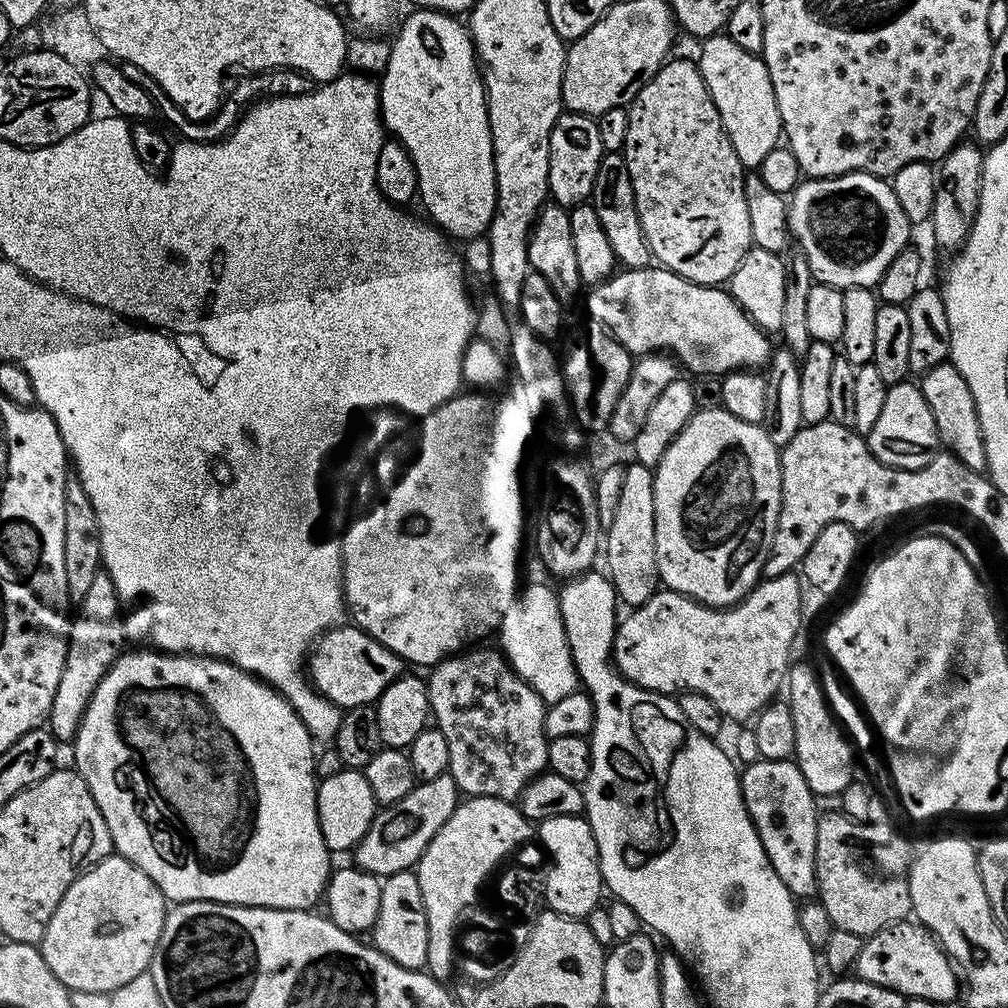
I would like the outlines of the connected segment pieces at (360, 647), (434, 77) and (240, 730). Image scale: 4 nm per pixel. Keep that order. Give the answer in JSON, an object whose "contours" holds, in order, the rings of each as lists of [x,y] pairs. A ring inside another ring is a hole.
{"contours":[[[[355,626],[331,628],[316,641],[307,661],[306,672],[310,683],[341,710],[363,704],[375,705],[376,699],[405,671],[405,661],[394,650],[382,646],[370,634]]],[[[421,8],[412,10],[412,13],[404,20],[404,25],[400,28],[396,40],[391,41],[392,49],[388,55],[388,65],[378,80],[378,91],[380,93],[380,118],[389,133],[410,154],[410,158],[416,167],[418,174],[419,203],[424,203],[424,208],[429,212],[431,223],[439,228],[441,232],[449,237],[461,236],[468,240],[471,236],[483,237],[488,231],[490,222],[496,213],[496,175],[494,174],[494,154],[492,153],[492,131],[488,121],[488,99],[484,97],[484,82],[481,73],[478,71],[478,61],[476,59],[476,48],[472,45],[472,33],[468,31],[463,23],[460,24],[455,15],[447,12],[435,12],[433,8]]],[[[140,650],[144,652],[125,651],[108,668],[108,673],[98,682],[98,690],[90,698],[90,702],[84,711],[84,717],[80,723],[80,729],[76,731],[74,747],[76,747],[75,771],[79,772],[81,778],[90,786],[90,794],[94,794],[94,802],[98,802],[98,810],[110,830],[113,849],[119,855],[126,857],[138,870],[142,870],[158,886],[158,890],[164,895],[165,901],[183,902],[186,900],[213,900],[219,904],[247,904],[250,908],[299,908],[308,910],[313,907],[316,899],[325,895],[328,887],[328,878],[333,871],[333,857],[330,855],[326,842],[322,838],[322,830],[318,826],[318,814],[316,813],[316,785],[318,777],[316,774],[317,749],[312,749],[314,737],[308,733],[306,726],[300,720],[300,715],[286,702],[286,698],[279,692],[275,692],[269,684],[263,680],[256,679],[248,672],[243,672],[238,666],[234,666],[225,660],[213,660],[211,656],[190,656],[187,654],[165,654],[159,650]]]]}

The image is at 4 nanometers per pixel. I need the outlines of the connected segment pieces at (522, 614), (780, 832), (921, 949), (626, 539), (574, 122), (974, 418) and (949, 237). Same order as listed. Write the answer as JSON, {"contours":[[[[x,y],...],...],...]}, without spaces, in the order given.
{"contours":[[[[532,584],[526,588],[517,595],[502,618],[498,648],[513,670],[542,697],[545,705],[550,705],[558,702],[558,698],[566,698],[566,694],[577,691],[576,667],[562,622],[559,595],[555,591],[548,592],[544,584]]],[[[761,758],[741,771],[740,789],[775,873],[795,899],[815,897],[817,822],[820,816],[815,810],[815,793],[810,790],[800,768],[792,760]]],[[[919,922],[887,924],[865,939],[862,954],[856,959],[855,975],[883,988],[893,988],[907,998],[930,998],[942,1006],[956,996],[958,972],[940,941]]],[[[632,462],[626,467],[626,479],[622,482],[622,498],[618,498],[618,510],[614,510],[614,522],[606,526],[606,539],[602,544],[602,560],[608,563],[606,575],[616,591],[617,601],[621,605],[628,604],[629,609],[647,602],[661,587],[654,542],[654,472],[645,464]]],[[[561,111],[558,122],[554,122],[554,130],[550,130],[549,197],[561,208],[569,210],[585,203],[592,195],[600,159],[605,154],[593,117],[583,116],[581,112]]],[[[945,362],[926,370],[918,383],[922,398],[926,398],[926,406],[930,406],[930,414],[934,414],[941,445],[967,468],[983,473],[988,466],[986,446],[982,438],[982,426],[978,422],[978,406],[974,406],[974,394],[970,394],[966,378],[958,374],[953,364]]],[[[961,142],[944,155],[938,164],[938,179],[934,194],[934,210],[930,221],[932,236],[944,248],[956,250],[968,239],[980,205],[980,187],[984,169],[985,149],[979,143]]]]}

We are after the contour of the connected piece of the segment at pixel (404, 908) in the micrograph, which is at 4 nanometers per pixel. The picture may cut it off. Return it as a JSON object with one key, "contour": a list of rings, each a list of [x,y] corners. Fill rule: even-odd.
{"contour":[[[415,871],[395,872],[383,877],[380,885],[378,918],[372,929],[372,944],[386,958],[403,968],[423,969],[428,962],[428,923],[426,906],[422,902],[422,886],[418,886]]]}

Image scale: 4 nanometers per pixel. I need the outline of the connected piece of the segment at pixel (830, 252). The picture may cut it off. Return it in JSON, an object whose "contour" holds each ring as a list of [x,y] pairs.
{"contour":[[[847,172],[826,178],[804,178],[796,185],[796,191],[791,193],[787,205],[791,239],[805,252],[813,277],[821,284],[841,290],[879,285],[882,274],[886,274],[886,266],[890,266],[890,262],[894,262],[894,258],[898,258],[902,249],[910,244],[908,219],[906,214],[902,214],[902,206],[898,206],[898,198],[894,198],[891,183],[883,176],[869,172]]]}

